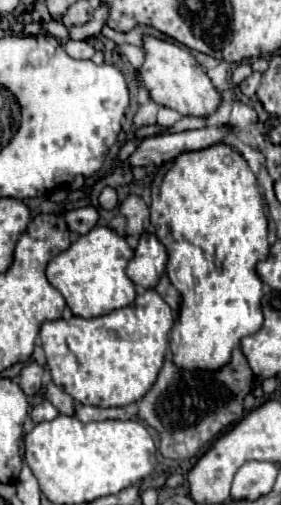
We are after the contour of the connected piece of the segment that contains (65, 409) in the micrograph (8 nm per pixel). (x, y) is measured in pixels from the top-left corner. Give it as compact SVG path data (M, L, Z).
M46 379L44 383L46 383L44 399L48 399L62 415L74 415L74 399L68 393L64 393L60 387L56 387L50 379Z

